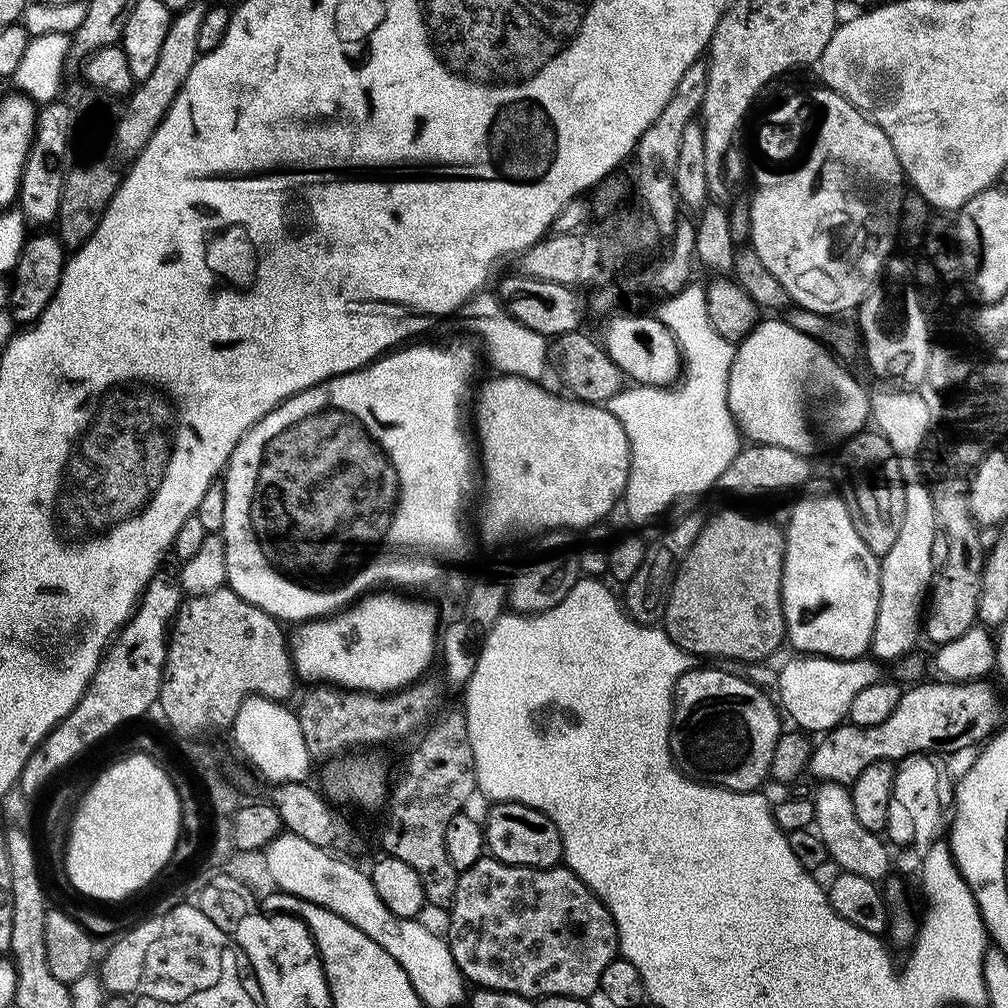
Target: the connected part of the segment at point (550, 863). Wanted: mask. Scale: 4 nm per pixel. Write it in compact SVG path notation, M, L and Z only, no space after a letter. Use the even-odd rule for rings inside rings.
M502 800L493 803L488 810L488 818L482 824L484 843L493 860L501 860L503 864L513 864L523 868L554 868L564 859L562 838L546 818L538 810L525 804Z

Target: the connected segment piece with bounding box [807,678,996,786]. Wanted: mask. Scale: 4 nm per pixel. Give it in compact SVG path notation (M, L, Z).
M987 679L965 680L963 682L939 682L940 684L916 684L912 689L901 691L898 706L894 706L894 714L886 718L886 722L878 722L878 726L858 726L845 722L825 732L813 747L812 756L808 760L807 771L817 776L817 781L829 784L850 786L866 766L874 766L879 760L899 762L916 753L947 754L962 747L979 745L990 736L988 727L996 720L996 696L988 685Z

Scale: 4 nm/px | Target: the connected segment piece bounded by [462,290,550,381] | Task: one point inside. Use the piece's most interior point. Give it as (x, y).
(515, 350)

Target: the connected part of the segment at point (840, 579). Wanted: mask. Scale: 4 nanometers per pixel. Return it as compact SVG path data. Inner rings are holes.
M839 494L833 496L804 496L795 501L792 520L786 525L784 538L784 573L782 574L782 606L784 607L784 627L786 640L793 644L800 654L809 656L828 656L831 660L858 660L871 649L874 622L878 618L878 598L880 597L880 560L862 542L858 530L854 526L851 514L844 504L844 497Z

